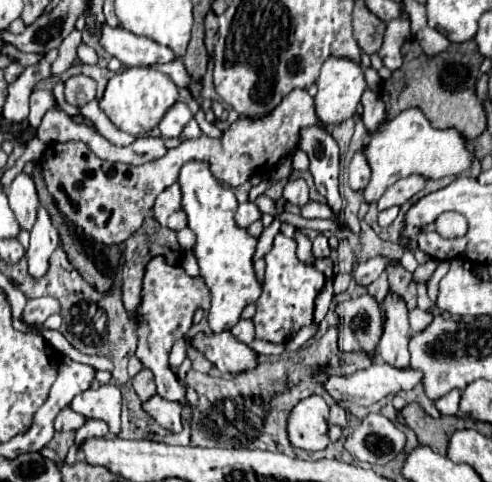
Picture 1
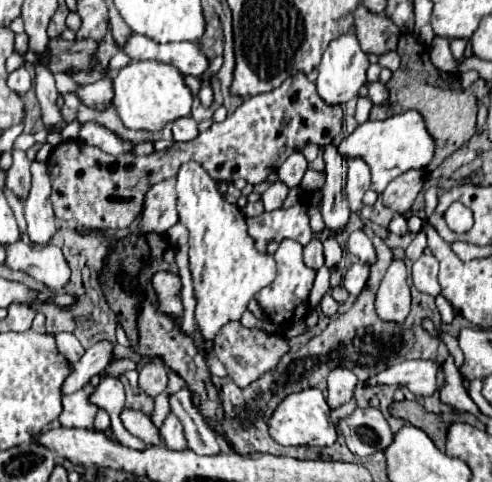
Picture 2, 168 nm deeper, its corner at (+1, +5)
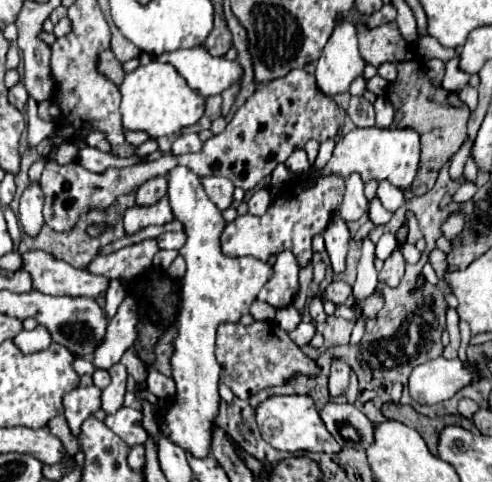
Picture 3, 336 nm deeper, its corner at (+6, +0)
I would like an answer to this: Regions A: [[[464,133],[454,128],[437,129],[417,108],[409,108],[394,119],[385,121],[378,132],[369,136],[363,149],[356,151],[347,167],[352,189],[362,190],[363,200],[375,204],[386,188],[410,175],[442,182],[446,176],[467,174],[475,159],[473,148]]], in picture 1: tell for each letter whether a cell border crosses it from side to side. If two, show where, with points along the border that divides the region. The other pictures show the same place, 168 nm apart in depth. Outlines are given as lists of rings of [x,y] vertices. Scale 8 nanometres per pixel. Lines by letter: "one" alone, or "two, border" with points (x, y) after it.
A: two, border (363, 148), (369, 165), (370, 176), (362, 190)

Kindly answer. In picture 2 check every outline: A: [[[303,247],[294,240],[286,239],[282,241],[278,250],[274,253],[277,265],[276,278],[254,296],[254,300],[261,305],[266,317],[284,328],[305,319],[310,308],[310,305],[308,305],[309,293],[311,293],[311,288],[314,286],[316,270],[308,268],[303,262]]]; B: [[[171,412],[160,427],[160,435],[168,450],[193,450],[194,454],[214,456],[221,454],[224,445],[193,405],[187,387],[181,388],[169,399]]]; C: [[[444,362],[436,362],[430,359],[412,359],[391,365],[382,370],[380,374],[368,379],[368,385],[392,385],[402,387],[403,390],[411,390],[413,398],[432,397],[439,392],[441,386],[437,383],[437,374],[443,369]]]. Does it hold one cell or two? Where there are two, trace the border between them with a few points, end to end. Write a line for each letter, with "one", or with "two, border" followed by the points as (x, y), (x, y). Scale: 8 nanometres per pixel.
A: one
B: two, border (172, 411), (182, 426), (188, 448)
C: one

